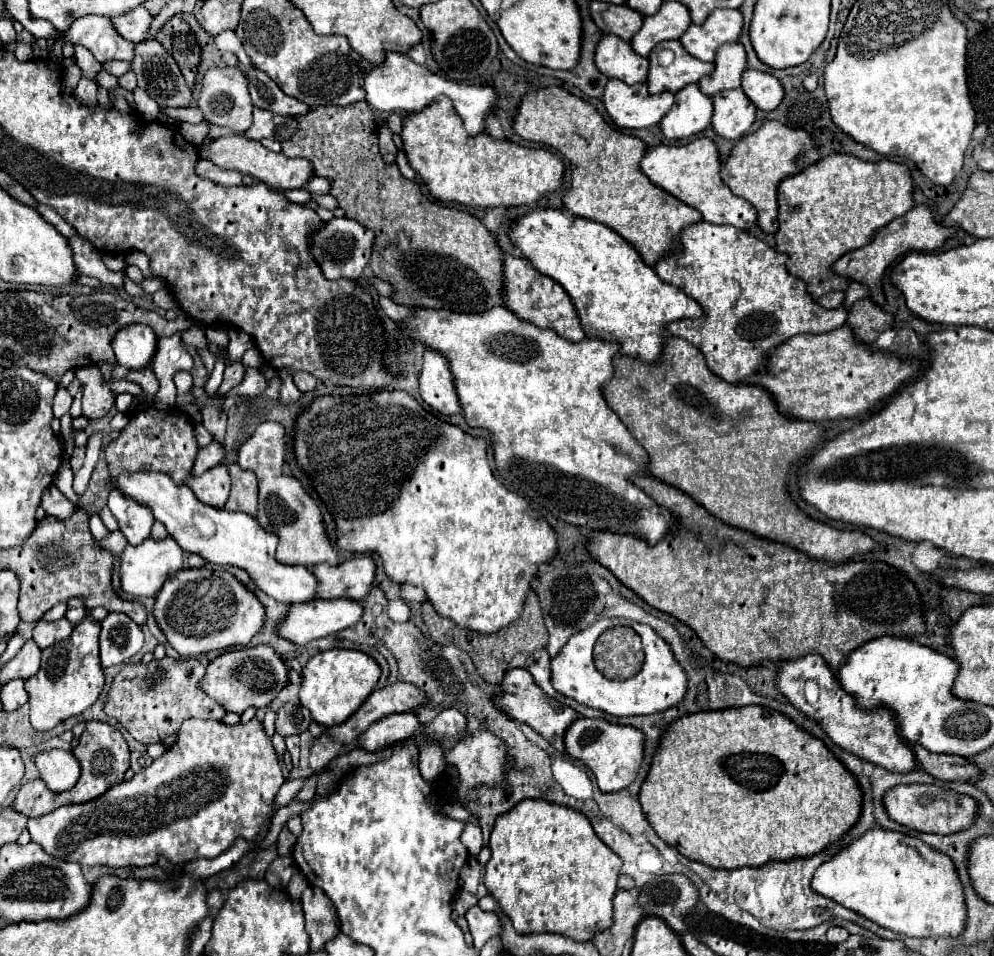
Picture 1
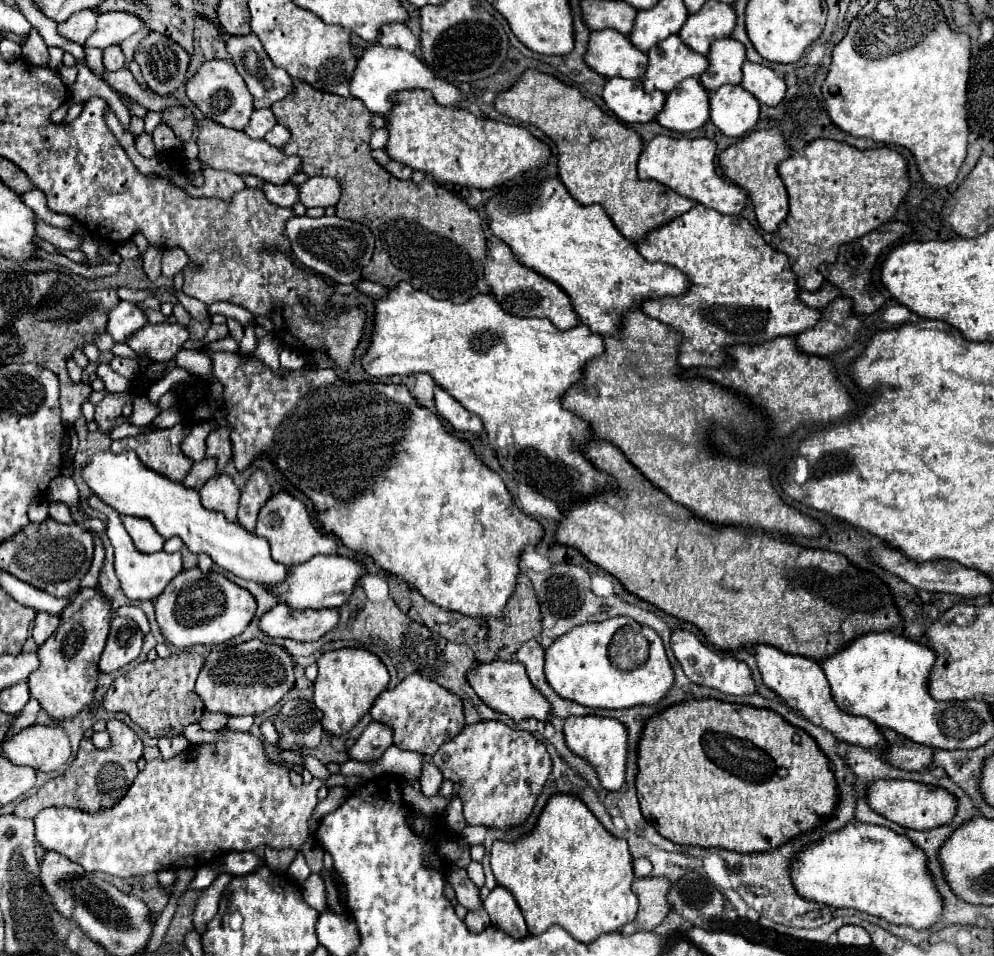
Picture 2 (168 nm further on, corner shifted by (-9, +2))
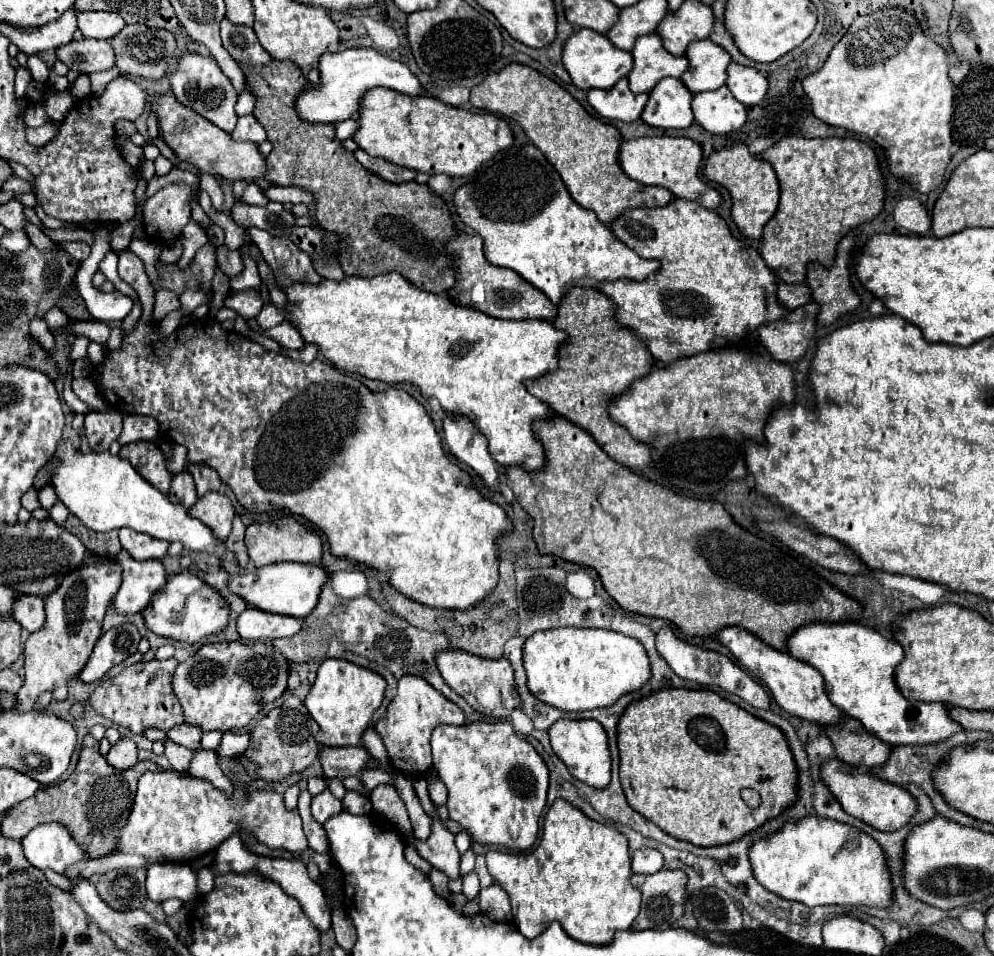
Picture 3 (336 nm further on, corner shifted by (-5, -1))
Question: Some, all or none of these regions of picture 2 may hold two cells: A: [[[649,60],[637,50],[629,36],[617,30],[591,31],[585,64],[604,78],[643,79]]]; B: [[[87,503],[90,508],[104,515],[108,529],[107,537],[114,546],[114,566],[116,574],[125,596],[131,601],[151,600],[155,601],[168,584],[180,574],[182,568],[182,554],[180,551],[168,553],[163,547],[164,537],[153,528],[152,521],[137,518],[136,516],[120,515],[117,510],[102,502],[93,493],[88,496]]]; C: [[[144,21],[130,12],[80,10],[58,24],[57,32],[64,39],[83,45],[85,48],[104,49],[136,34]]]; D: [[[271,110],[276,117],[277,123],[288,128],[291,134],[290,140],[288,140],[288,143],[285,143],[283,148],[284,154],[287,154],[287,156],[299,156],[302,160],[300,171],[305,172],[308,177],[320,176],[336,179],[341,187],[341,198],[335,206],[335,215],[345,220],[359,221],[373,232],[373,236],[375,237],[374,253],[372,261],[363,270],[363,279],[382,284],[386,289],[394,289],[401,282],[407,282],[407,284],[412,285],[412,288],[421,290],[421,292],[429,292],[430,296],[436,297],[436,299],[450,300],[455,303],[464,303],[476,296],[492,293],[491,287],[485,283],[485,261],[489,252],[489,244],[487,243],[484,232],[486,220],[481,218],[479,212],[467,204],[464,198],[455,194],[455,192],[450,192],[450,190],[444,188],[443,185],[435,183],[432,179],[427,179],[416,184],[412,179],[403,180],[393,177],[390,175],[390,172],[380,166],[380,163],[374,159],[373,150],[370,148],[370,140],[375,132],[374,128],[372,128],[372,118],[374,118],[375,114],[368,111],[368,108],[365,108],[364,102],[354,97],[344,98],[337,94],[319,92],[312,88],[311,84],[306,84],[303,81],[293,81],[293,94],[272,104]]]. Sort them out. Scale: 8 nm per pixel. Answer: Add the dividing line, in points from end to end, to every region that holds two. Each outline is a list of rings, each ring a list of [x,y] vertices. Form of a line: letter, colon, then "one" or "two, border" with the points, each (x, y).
A: one
B: two, border (121, 515), (120, 519), (124, 530), (140, 551), (149, 553), (160, 551), (162, 548)
C: two, border (99, 13), (96, 18), (96, 29), (83, 44)
D: one

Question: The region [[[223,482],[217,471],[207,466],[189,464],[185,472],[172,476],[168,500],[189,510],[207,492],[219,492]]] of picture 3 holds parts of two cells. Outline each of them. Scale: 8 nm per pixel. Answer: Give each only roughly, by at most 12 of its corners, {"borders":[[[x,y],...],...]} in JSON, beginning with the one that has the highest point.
{"borders":[[[189,464],[198,497],[219,492],[223,482],[217,471]],[[173,475],[167,496],[189,510],[199,499],[192,475]]]}

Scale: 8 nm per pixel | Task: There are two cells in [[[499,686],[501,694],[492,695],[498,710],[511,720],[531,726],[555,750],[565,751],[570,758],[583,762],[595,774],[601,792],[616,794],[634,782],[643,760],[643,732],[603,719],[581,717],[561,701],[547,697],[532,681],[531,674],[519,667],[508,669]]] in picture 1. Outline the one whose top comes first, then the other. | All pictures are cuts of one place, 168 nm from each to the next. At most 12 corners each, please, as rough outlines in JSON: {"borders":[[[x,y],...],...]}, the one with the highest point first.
{"borders":[[[508,669],[492,695],[507,718],[565,751],[579,716],[549,698],[525,669]],[[579,715],[565,730],[566,754],[599,790],[634,782],[644,734]]]}

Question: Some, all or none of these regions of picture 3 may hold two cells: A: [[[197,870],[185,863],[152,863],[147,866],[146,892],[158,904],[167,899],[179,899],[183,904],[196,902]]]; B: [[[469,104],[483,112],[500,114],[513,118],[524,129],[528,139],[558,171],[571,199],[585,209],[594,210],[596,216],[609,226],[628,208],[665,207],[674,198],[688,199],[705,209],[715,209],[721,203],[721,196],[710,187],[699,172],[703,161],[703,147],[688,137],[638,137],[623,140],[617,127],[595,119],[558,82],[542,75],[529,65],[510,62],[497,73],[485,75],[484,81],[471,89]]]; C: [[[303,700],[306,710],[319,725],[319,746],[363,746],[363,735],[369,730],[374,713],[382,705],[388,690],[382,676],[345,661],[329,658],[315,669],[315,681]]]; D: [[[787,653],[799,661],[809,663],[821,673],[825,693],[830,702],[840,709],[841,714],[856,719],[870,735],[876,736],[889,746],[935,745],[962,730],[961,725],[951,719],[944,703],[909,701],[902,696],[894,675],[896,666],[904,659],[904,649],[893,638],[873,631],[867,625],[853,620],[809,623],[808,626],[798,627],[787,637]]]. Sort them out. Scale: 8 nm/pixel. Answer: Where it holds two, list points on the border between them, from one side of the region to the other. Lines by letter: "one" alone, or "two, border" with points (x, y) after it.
A: one
B: two, border (622, 139), (617, 150), (619, 168), (627, 176), (638, 182), (664, 186), (675, 197)
C: one
D: one

